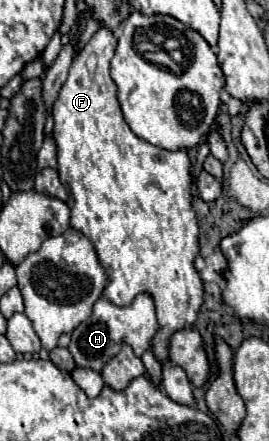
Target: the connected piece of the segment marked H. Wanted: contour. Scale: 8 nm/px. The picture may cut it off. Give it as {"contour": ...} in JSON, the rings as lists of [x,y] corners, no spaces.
{"contour":[[[139,294],[131,306],[115,306],[105,298],[99,298],[93,306],[93,314],[83,320],[71,334],[69,352],[79,368],[89,368],[101,372],[101,368],[121,350],[123,344],[131,346],[135,356],[143,356],[149,350],[151,338],[157,334],[159,324],[155,318],[155,304],[149,294]]]}

